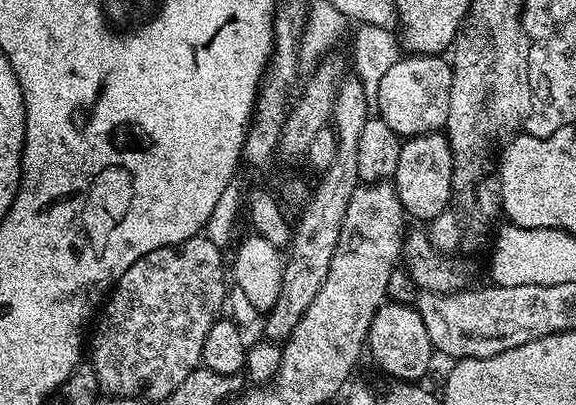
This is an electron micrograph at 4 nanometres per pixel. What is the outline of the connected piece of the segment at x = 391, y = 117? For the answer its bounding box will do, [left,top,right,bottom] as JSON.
[375,53,453,139]

